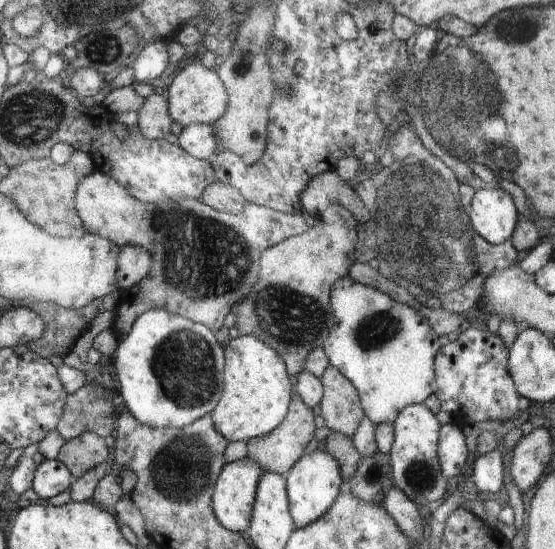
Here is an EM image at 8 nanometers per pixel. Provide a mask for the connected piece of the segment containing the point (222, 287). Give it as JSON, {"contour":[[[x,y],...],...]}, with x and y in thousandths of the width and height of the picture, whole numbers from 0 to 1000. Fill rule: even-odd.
{"contour":[[[175,306],[141,335],[137,379],[153,421],[202,439],[214,454],[223,448],[252,448],[276,474],[274,490],[263,506],[238,525],[218,530],[204,590],[216,616],[234,607],[249,576],[277,563],[299,565],[350,588],[368,590],[389,608],[393,601],[400,601],[404,579],[414,568],[418,554],[450,536],[450,525],[461,517],[465,499],[470,497],[472,459],[526,430],[557,421],[569,406],[569,395],[551,386],[515,390],[454,370],[445,370],[431,390],[387,383],[362,364],[346,361],[295,364],[283,372],[259,370],[241,362],[227,342],[220,342],[195,317],[177,313]]]}

